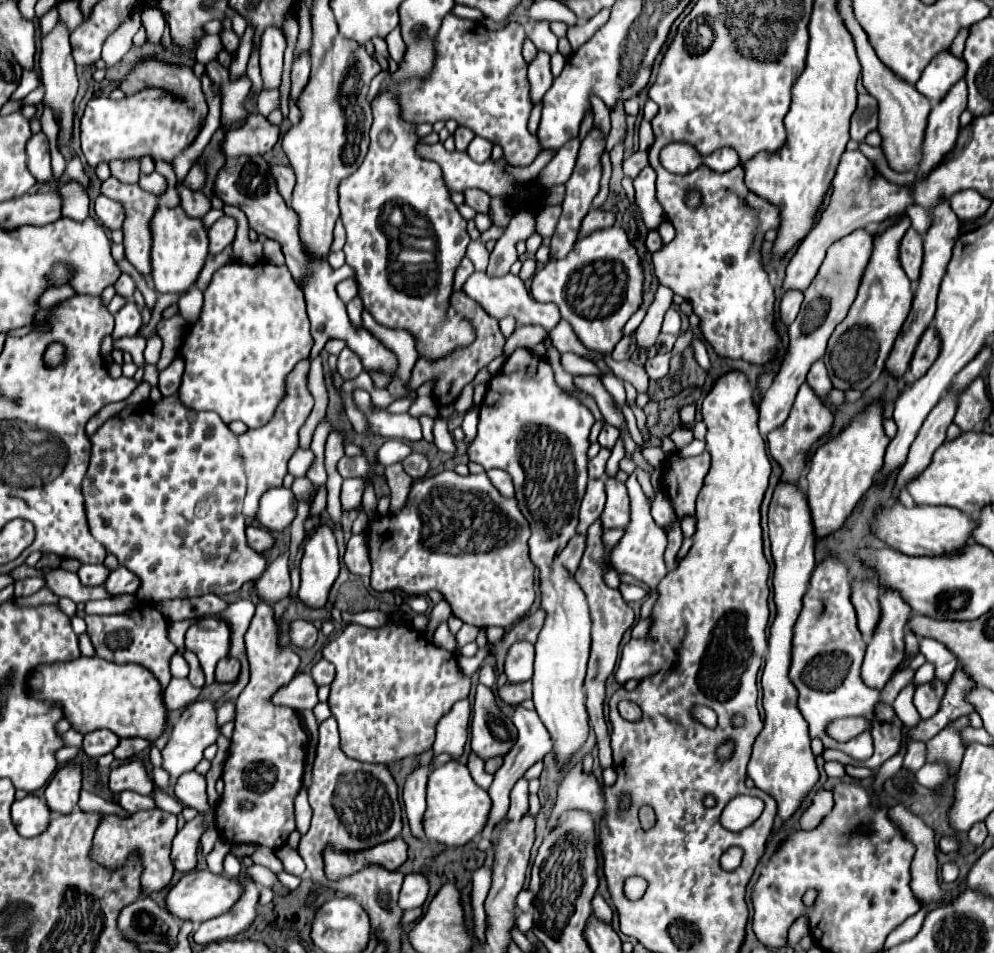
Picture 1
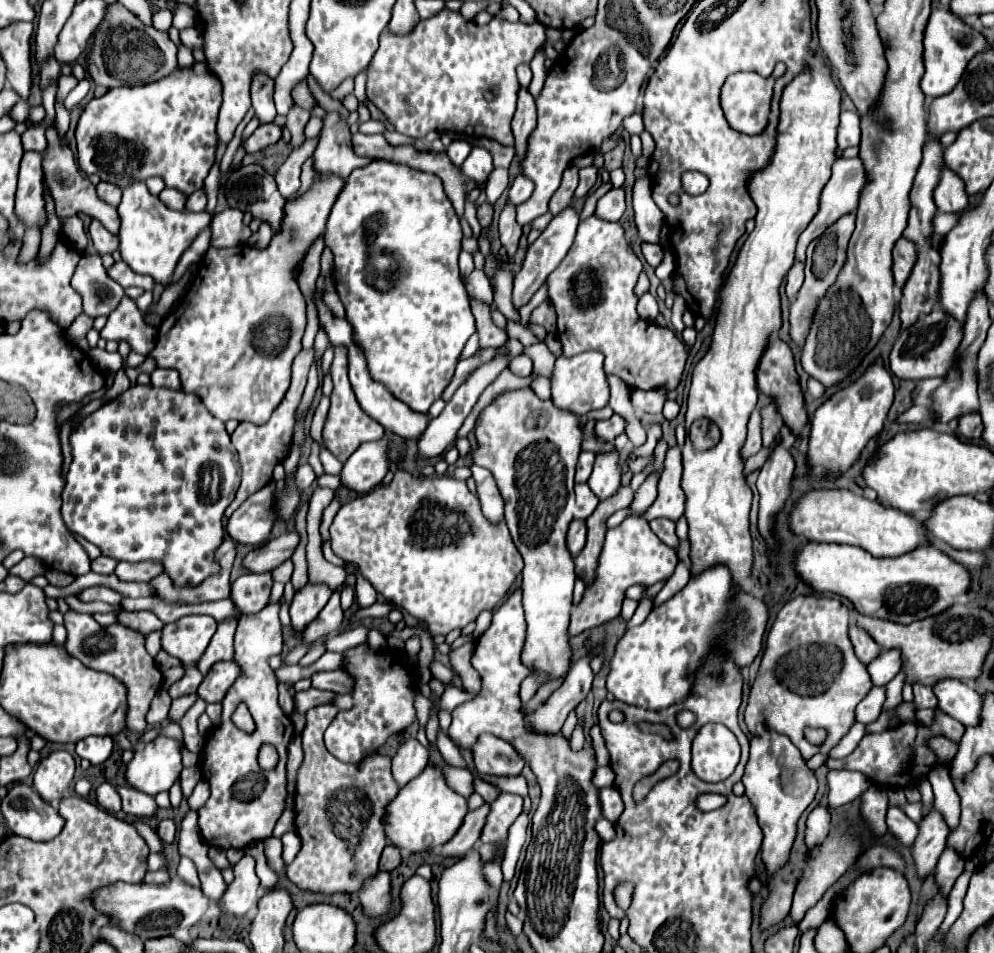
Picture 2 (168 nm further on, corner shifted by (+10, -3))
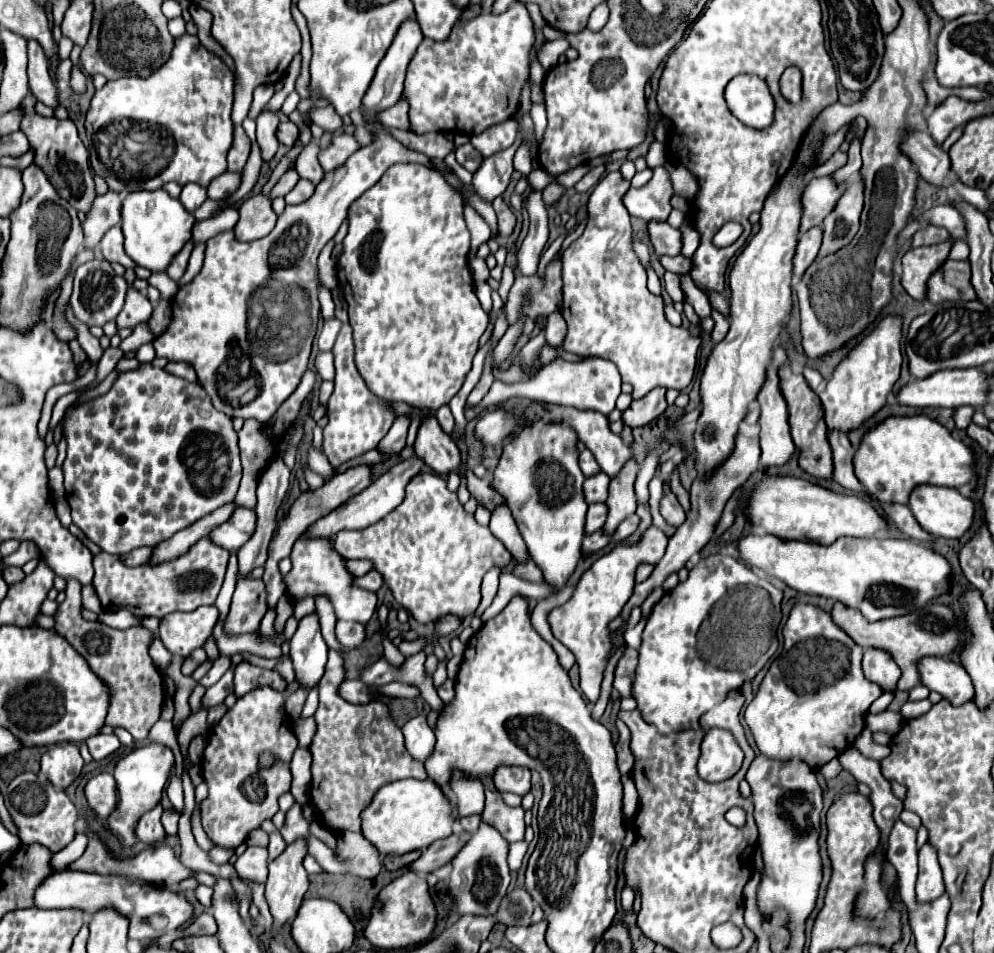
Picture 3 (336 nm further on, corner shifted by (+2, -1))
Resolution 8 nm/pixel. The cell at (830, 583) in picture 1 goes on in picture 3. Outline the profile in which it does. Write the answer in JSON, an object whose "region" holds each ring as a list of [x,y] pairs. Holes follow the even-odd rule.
{"region":[[[796,604],[782,634],[784,648],[774,658],[754,700],[748,704],[744,720],[754,736],[760,754],[782,762],[796,758],[806,762],[812,770],[818,770],[854,744],[858,734],[864,730],[864,716],[870,704],[882,694],[882,690],[880,686],[868,682],[862,674],[860,662],[864,648],[854,644],[852,638],[832,622],[828,612],[810,604]]]}

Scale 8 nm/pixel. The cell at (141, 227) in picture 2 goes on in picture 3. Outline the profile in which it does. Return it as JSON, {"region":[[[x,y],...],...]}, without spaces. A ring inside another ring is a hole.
{"region":[[[162,188],[152,192],[130,192],[120,208],[122,214],[122,232],[124,232],[124,250],[138,264],[152,272],[164,272],[174,254],[192,238],[194,216],[184,210],[184,206],[170,198]]]}

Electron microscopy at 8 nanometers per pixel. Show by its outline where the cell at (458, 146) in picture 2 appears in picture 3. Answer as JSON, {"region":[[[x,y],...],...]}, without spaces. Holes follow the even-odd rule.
{"region":[[[464,144],[464,146],[458,146],[456,148],[456,160],[458,160],[458,164],[462,164],[468,172],[476,172],[478,168],[480,168],[480,164],[482,164],[482,156],[474,150],[474,146],[472,144]]]}

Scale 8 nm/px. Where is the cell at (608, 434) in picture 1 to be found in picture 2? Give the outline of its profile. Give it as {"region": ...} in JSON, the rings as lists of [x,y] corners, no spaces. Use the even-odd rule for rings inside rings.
{"region":[[[614,414],[610,420],[596,422],[594,432],[596,432],[596,436],[600,436],[600,440],[614,442],[614,438],[624,432],[624,420],[622,420],[618,414]]]}

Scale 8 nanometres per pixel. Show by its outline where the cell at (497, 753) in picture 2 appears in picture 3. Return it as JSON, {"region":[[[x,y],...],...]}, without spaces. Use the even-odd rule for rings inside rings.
{"region":[[[498,768],[494,774],[496,790],[524,796],[530,792],[530,770],[528,768]]]}

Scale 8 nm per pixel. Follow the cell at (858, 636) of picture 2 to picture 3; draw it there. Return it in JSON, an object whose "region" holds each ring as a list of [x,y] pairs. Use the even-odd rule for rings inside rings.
{"region":[[[868,648],[864,652],[862,668],[864,668],[864,676],[870,682],[878,684],[884,692],[896,692],[896,682],[900,680],[900,668],[896,668],[896,664],[886,652]]]}

